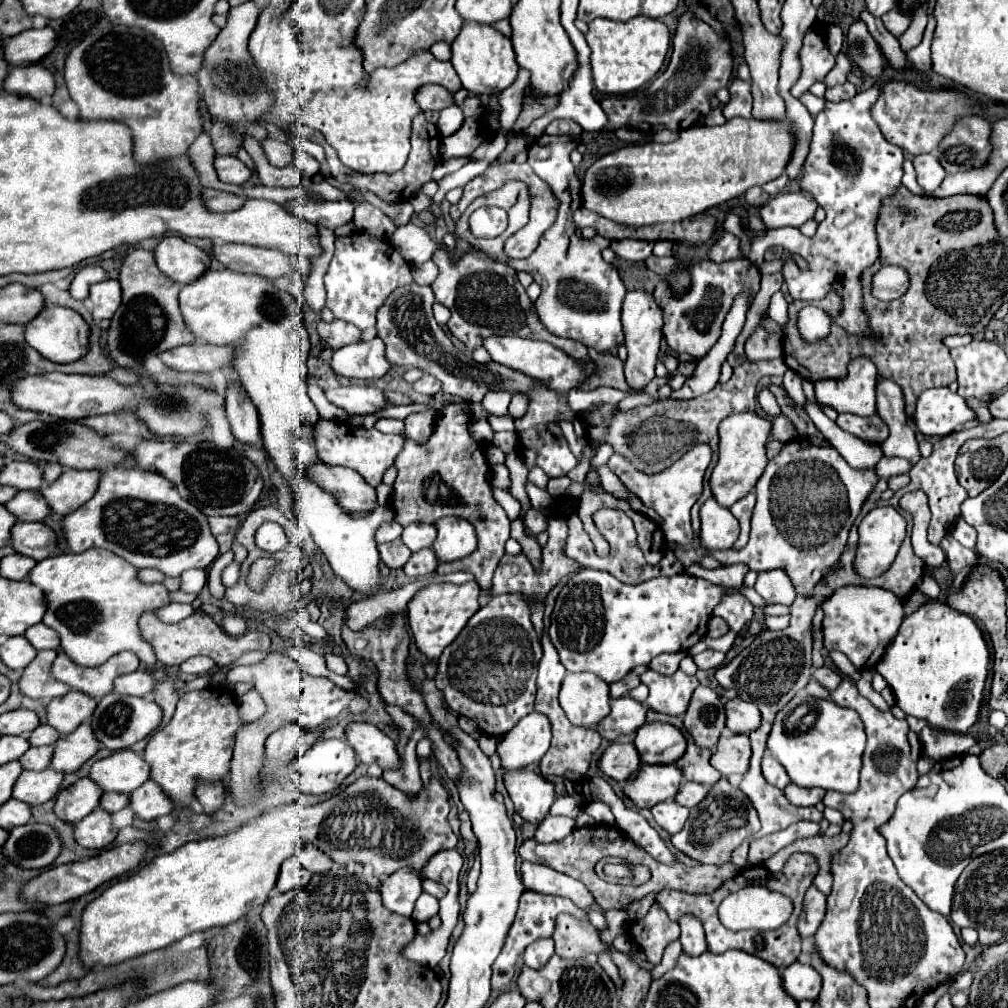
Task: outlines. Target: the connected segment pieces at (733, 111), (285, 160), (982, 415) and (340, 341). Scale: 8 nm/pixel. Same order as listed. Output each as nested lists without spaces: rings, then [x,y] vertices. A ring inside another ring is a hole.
[[[735,78],[729,86],[729,102],[723,106],[723,116],[729,120],[729,118],[735,118],[735,116],[741,116],[741,118],[751,118],[751,104],[753,104],[753,96],[751,96],[751,88],[747,82]]]
[[[267,138],[267,140],[261,142],[261,148],[263,148],[263,152],[265,152],[265,156],[267,156],[267,160],[269,160],[271,166],[281,168],[281,166],[289,164],[289,156],[283,152],[281,142],[275,142],[275,140]]]
[[[969,400],[969,404],[971,404],[971,408],[975,408],[977,410],[977,420],[979,422],[989,422],[993,416],[989,414],[989,402],[979,402],[979,400]]]
[[[337,318],[333,322],[319,320],[317,322],[317,332],[319,332],[321,340],[325,340],[333,350],[361,340],[361,330],[357,330],[353,324],[337,320]]]

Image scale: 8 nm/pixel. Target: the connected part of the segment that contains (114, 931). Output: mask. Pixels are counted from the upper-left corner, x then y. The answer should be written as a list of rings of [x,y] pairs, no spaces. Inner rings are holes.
[[[363,776],[355,784],[347,786],[341,794],[329,798],[327,802],[309,808],[303,808],[299,802],[277,806],[257,816],[247,826],[229,836],[187,842],[185,846],[177,848],[171,854],[155,856],[141,870],[111,884],[103,894],[99,894],[91,904],[85,906],[81,914],[81,932],[79,932],[81,964],[87,970],[95,966],[97,968],[113,966],[129,958],[147,954],[151,950],[165,948],[187,934],[207,930],[213,926],[227,926],[239,920],[249,908],[265,904],[269,892],[275,886],[279,866],[283,864],[283,860],[295,854],[295,848],[301,842],[315,844],[343,866],[349,860],[371,864],[373,874],[377,878],[387,878],[403,866],[413,866],[415,872],[419,872],[421,864],[427,864],[427,860],[433,854],[457,846],[457,836],[453,834],[447,822],[447,814],[449,814],[447,790],[435,776],[431,778],[429,788],[421,790],[415,798],[407,798],[403,792],[391,788],[381,778]]]

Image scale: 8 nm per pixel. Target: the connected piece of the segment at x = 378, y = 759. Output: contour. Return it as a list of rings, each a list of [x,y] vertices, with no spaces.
[[[351,722],[347,726],[347,742],[355,750],[357,760],[367,766],[377,764],[383,770],[399,770],[401,768],[395,740],[391,740],[387,734],[383,734],[373,724]]]

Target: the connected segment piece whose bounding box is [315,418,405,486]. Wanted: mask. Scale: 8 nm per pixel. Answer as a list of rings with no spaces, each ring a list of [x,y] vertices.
[[[323,418],[315,426],[315,440],[317,440],[319,456],[325,464],[353,468],[371,486],[377,486],[381,482],[383,472],[389,466],[393,466],[397,454],[403,450],[403,442],[405,442],[403,436],[383,434],[383,432],[377,432],[375,428],[363,428],[363,426],[353,426],[353,424],[333,422],[333,420],[323,420]]]

